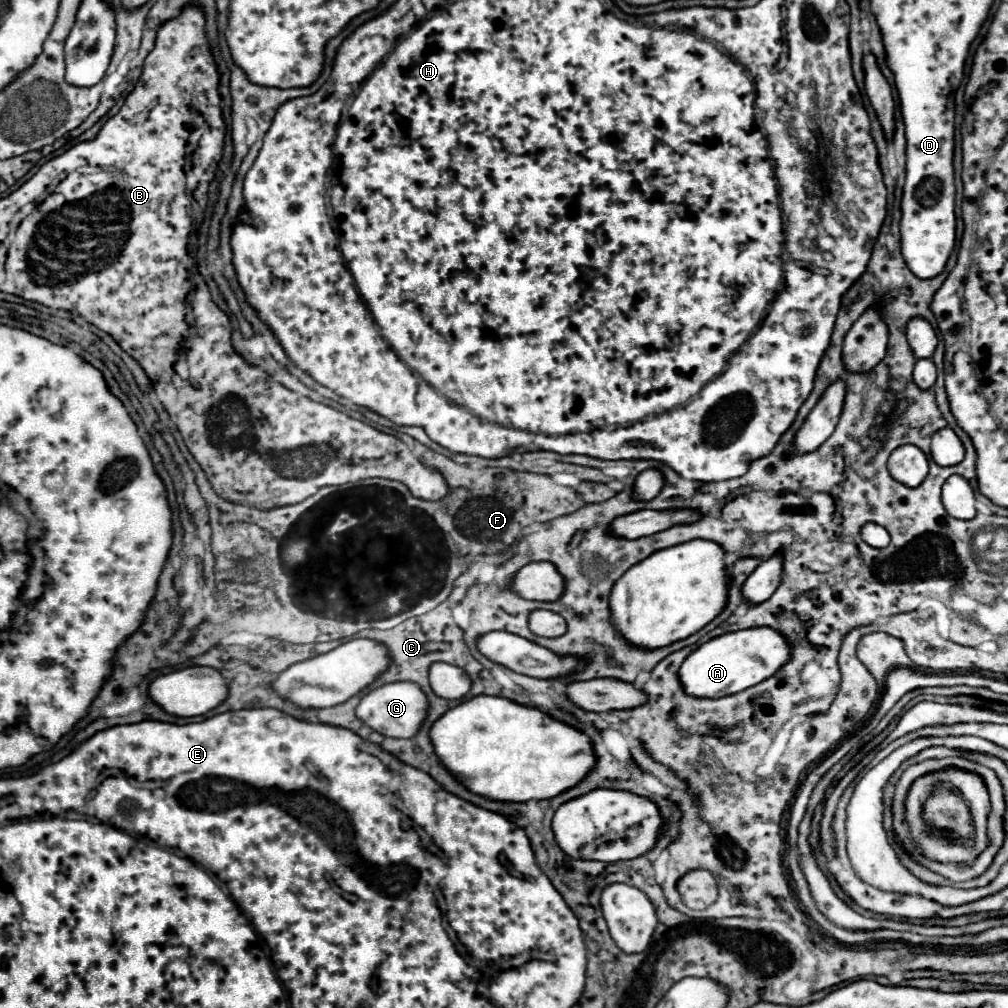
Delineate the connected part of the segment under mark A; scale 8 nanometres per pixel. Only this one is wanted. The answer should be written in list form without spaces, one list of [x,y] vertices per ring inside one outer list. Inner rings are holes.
[[[769,627],[743,629],[743,631],[725,633],[697,647],[681,663],[677,677],[685,695],[699,697],[699,699],[717,699],[717,697],[739,693],[771,677],[781,665],[789,661],[789,655],[791,655],[791,647],[787,645],[781,633]]]

